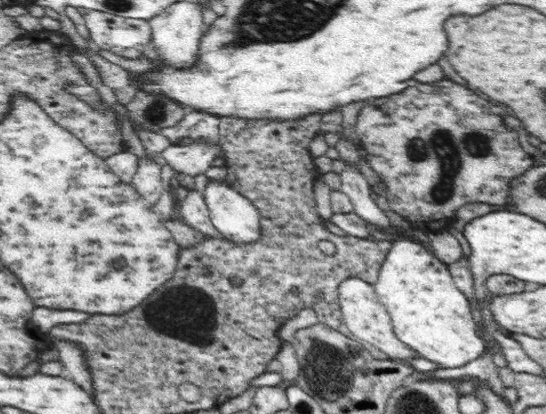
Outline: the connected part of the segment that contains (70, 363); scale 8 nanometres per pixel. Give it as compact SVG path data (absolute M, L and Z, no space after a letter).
M42 334L54 344L58 349L60 363L62 363L62 377L67 377L68 380L74 381L78 386L81 386L87 393L94 398L93 380L89 368L87 367L86 359L84 359L84 351L79 344L52 338L48 334Z

